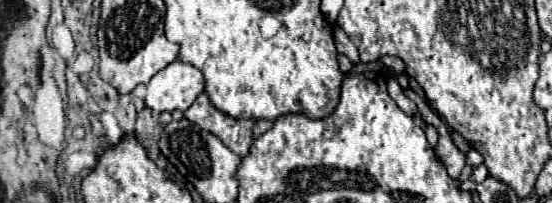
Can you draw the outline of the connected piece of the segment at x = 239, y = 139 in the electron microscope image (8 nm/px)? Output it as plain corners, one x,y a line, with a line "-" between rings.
207,92
199,94
197,100
185,110
185,118
201,126
203,130
215,134
229,150
233,150
241,158
245,158
249,154
249,148
253,146
255,120
223,114
211,104

